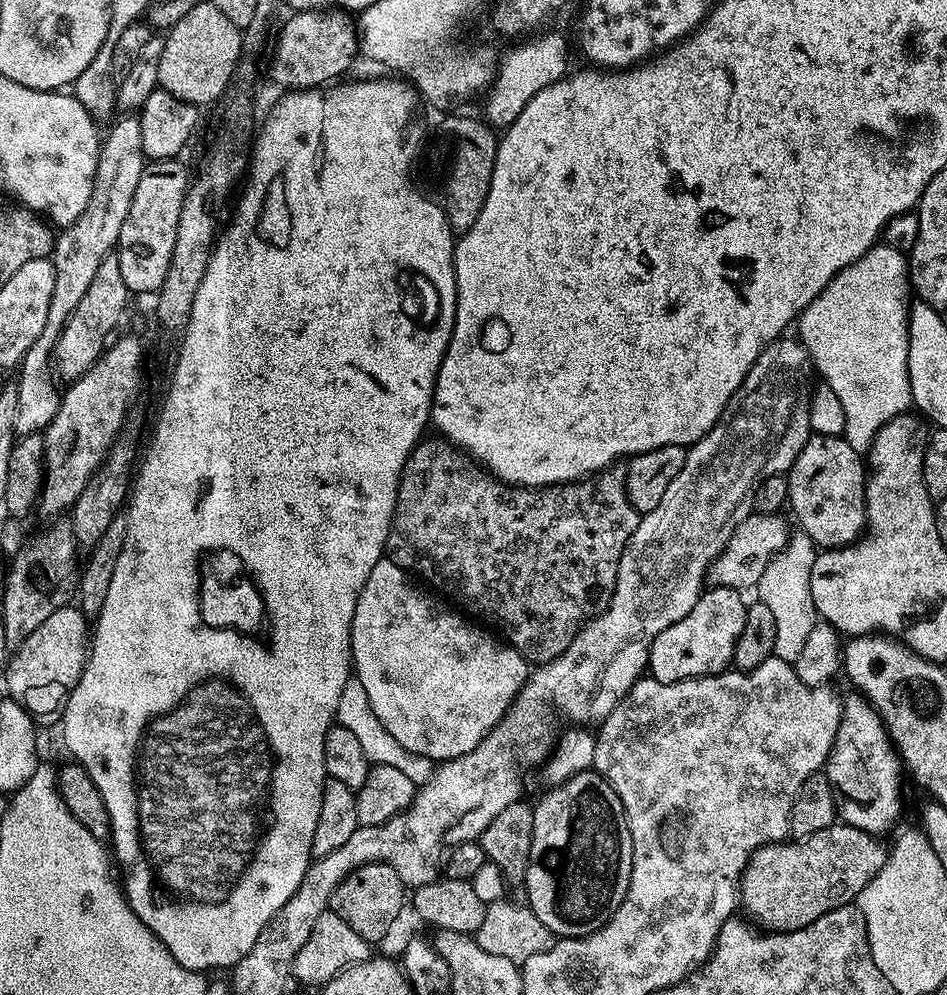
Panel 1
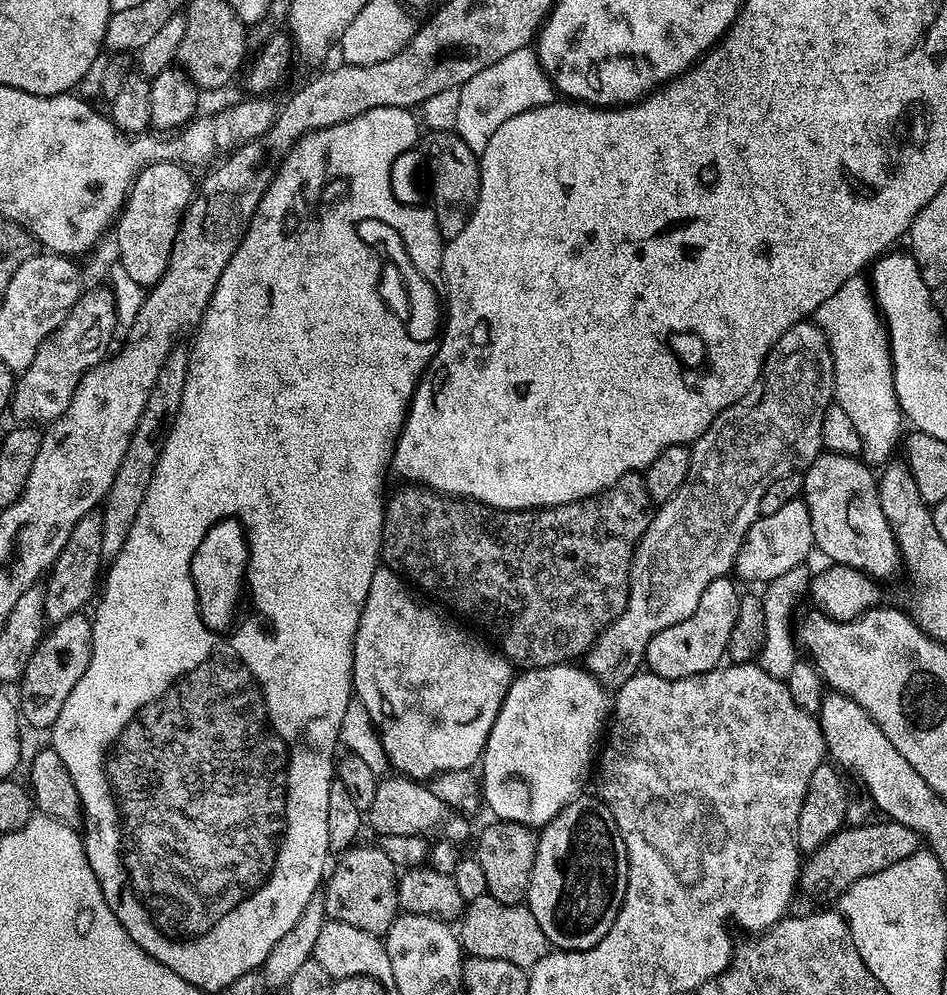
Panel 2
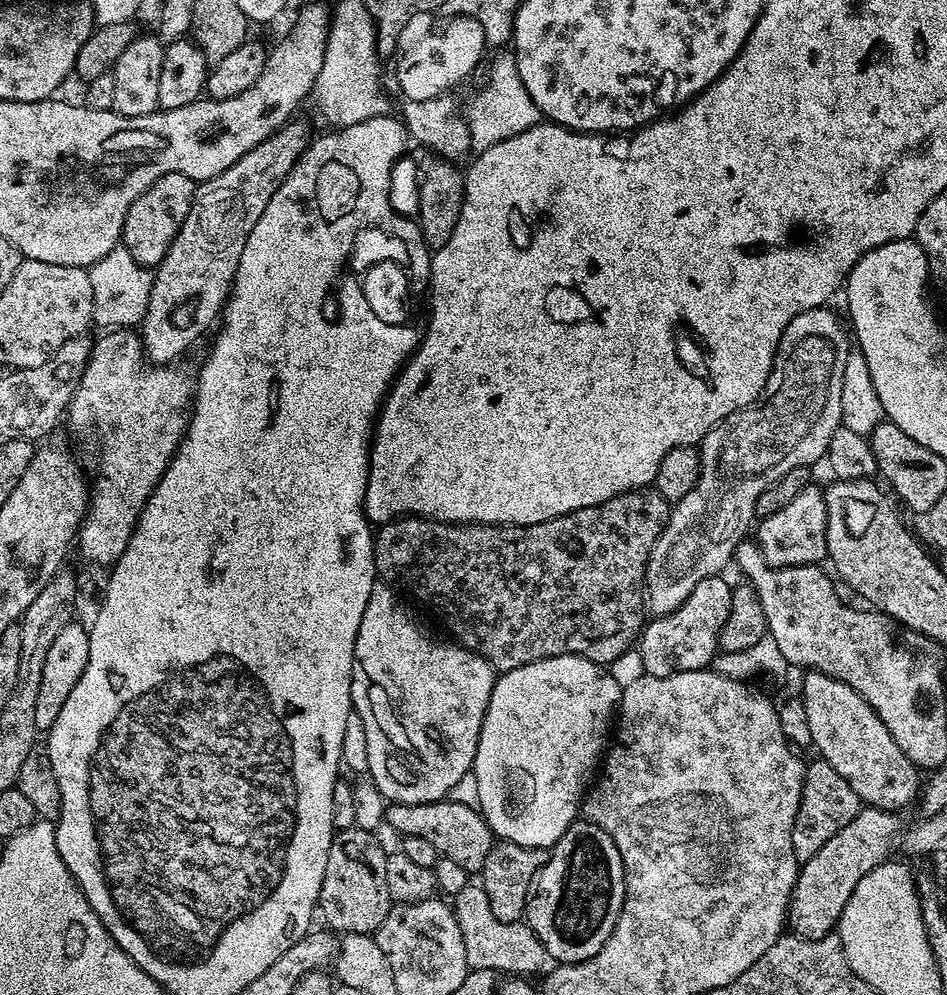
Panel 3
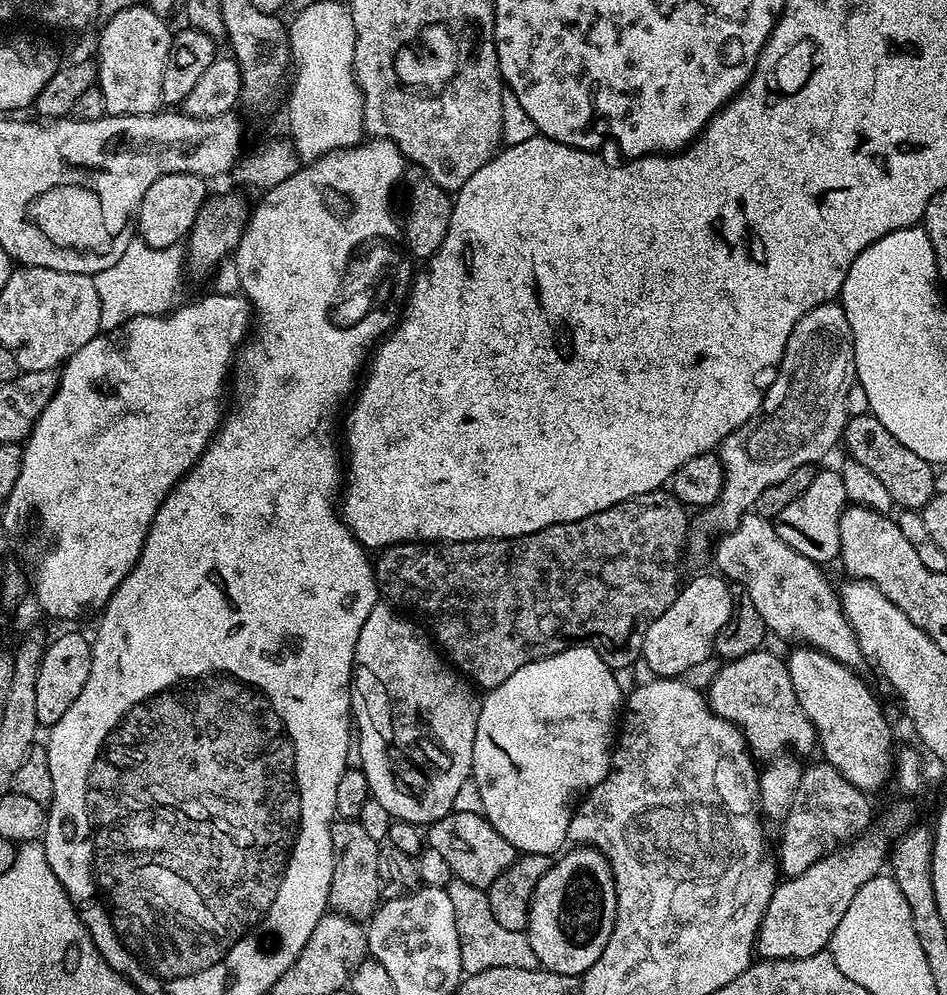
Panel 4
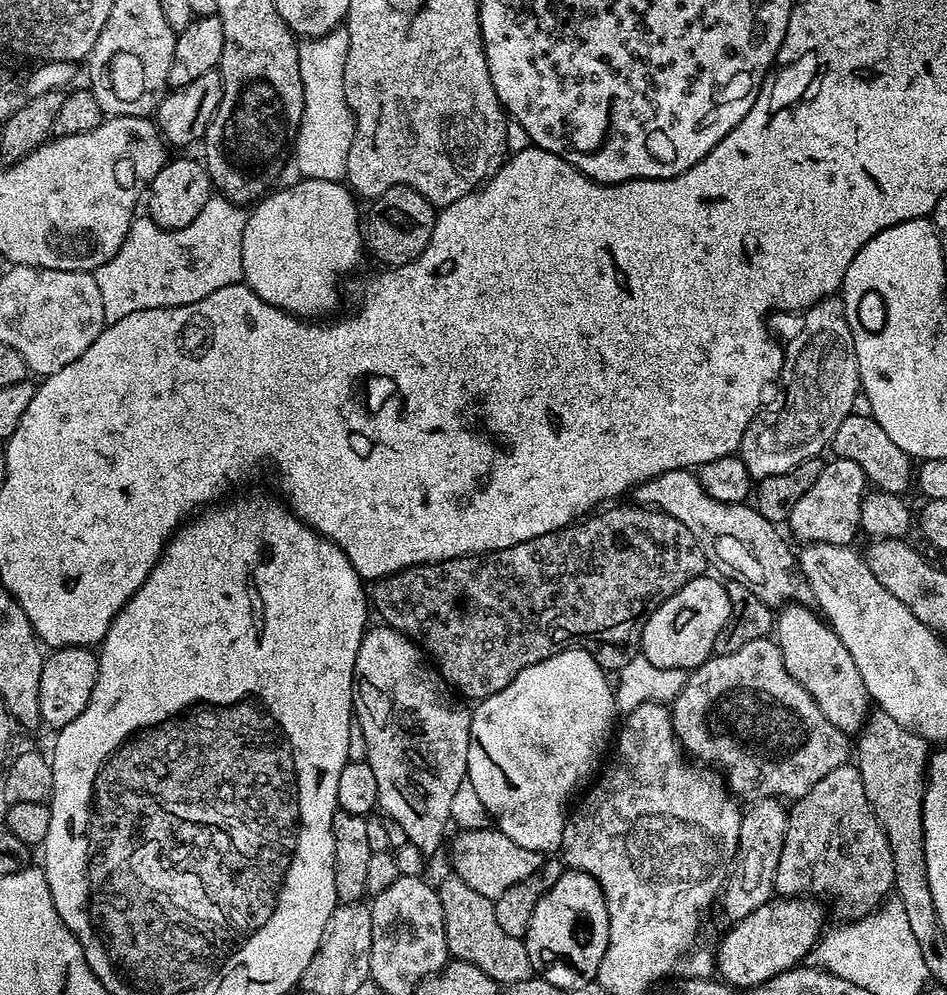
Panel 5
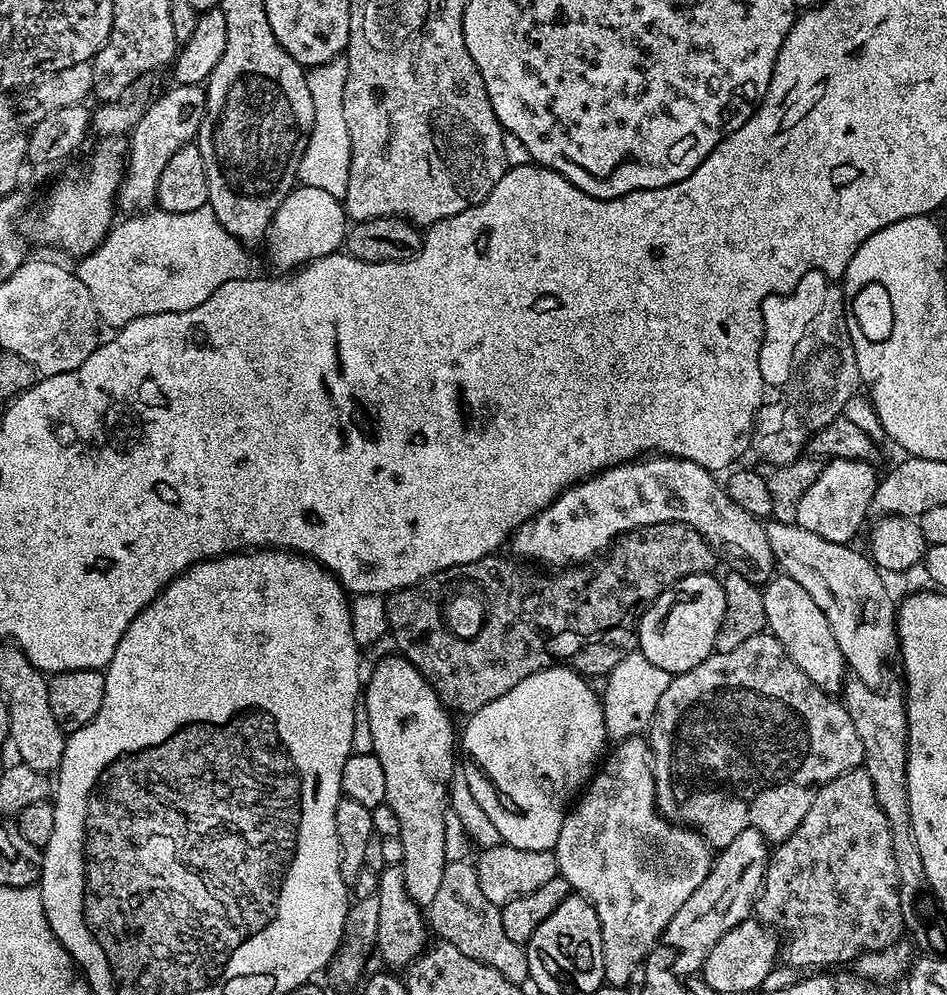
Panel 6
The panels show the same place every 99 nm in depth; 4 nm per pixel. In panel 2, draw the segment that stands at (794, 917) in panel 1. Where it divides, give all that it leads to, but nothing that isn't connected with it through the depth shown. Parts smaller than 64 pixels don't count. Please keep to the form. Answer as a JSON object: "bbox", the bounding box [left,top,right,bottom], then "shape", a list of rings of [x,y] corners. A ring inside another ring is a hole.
{"bbox":[799,818,922,902],"shape":[[[887,818],[881,821],[881,824],[860,824],[857,828],[845,826],[835,832],[803,861],[799,891],[816,900],[836,902],[851,884],[858,882],[858,878],[878,874],[878,870],[886,870],[886,866],[894,866],[894,862],[902,862],[902,858],[910,858],[910,854],[921,851],[922,838],[914,830]]]}

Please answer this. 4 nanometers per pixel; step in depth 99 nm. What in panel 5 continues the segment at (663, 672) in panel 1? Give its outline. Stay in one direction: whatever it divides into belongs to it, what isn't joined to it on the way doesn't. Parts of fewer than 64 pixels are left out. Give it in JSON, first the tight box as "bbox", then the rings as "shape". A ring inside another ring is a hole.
{"bbox":[640,575,730,670],"shape":[[[715,575],[699,576],[686,582],[678,594],[666,598],[666,602],[650,614],[640,635],[640,652],[654,662],[654,666],[685,670],[697,668],[713,655],[712,647],[718,638],[718,630],[726,626],[726,618],[730,618],[727,587]]]}

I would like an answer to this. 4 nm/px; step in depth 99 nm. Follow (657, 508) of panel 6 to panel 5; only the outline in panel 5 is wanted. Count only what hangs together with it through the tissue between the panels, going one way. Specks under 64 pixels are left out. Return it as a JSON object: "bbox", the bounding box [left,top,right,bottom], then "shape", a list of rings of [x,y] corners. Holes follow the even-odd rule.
{"bbox":[634,468,809,606],"shape":[[[679,468],[647,480],[634,490],[634,500],[645,508],[659,508],[678,518],[678,522],[698,538],[709,565],[717,568],[715,571],[725,581],[744,581],[762,602],[770,606],[787,606],[809,599],[808,581],[800,570],[797,553],[794,548],[792,552],[791,546],[784,541],[785,533],[777,525],[766,522],[755,507],[748,508],[747,503],[727,504],[710,498],[710,494],[702,490],[695,471]]]}

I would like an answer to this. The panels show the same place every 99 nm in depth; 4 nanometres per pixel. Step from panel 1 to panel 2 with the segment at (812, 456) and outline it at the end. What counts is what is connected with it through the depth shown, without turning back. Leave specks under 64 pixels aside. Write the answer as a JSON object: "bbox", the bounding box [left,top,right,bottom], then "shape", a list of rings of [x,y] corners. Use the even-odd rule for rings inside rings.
{"bbox":[802,450,901,582],"shape":[[[824,450],[812,464],[803,469],[802,475],[802,499],[810,510],[810,524],[814,526],[814,548],[817,553],[821,552],[832,564],[850,566],[854,570],[865,572],[877,582],[885,582],[896,571],[901,571],[900,547],[890,530],[890,522],[886,522],[886,514],[882,514],[877,473],[863,459]]]}

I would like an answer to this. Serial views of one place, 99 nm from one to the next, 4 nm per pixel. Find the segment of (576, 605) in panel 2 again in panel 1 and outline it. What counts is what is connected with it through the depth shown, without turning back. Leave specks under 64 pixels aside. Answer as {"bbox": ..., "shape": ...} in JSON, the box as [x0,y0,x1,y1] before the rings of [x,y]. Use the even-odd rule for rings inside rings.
{"bbox":[387,439,641,666],"shape":[[[425,439],[423,442],[417,443],[404,464],[404,469],[400,475],[400,485],[396,491],[396,509],[392,515],[392,524],[388,528],[387,559],[394,561],[399,568],[403,568],[409,574],[415,574],[417,577],[425,576],[433,584],[431,587],[437,593],[445,592],[445,594],[440,594],[447,597],[449,601],[457,600],[461,604],[459,607],[469,617],[488,626],[496,624],[497,629],[495,628],[495,631],[512,647],[519,650],[524,655],[525,660],[536,666],[549,664],[551,660],[562,655],[566,646],[570,646],[570,642],[574,642],[574,638],[585,624],[589,624],[594,617],[603,614],[612,604],[612,595],[618,582],[620,559],[624,553],[624,548],[628,545],[628,539],[634,534],[634,530],[638,530],[641,518],[641,513],[637,512],[636,507],[628,501],[628,491],[626,490],[627,463],[617,462],[612,467],[605,468],[603,472],[597,472],[595,476],[574,480],[570,484],[557,484],[533,490],[497,480],[491,472],[477,466],[471,459],[461,455],[455,447],[446,446],[443,439],[435,439],[428,441]]]}

